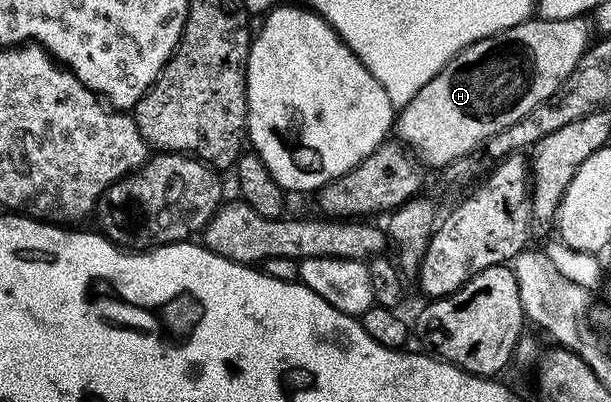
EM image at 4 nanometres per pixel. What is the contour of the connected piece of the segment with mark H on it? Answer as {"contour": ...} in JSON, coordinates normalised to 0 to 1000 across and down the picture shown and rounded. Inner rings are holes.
{"contour":[[[872,40],[861,55],[782,100],[751,124],[707,197],[691,209],[671,259],[653,266],[645,294],[646,341],[700,418],[725,418],[743,398],[768,391],[779,378],[773,373],[784,363],[787,371],[810,333],[822,328],[822,318],[835,318],[835,308],[854,299],[854,289],[866,284],[881,256],[907,239],[926,189],[939,179],[971,95],[972,65],[961,42],[894,50]]]}

